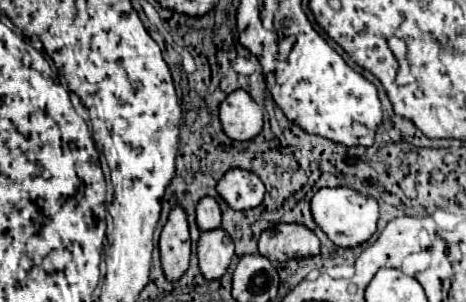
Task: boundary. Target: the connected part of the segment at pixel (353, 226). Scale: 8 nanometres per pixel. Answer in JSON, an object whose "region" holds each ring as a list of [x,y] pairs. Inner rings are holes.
{"region":[[[321,188],[311,198],[311,212],[317,222],[317,226],[329,236],[329,240],[335,246],[353,248],[363,242],[367,242],[375,230],[377,230],[377,218],[379,218],[379,204],[373,196],[365,196],[353,188]]]}

